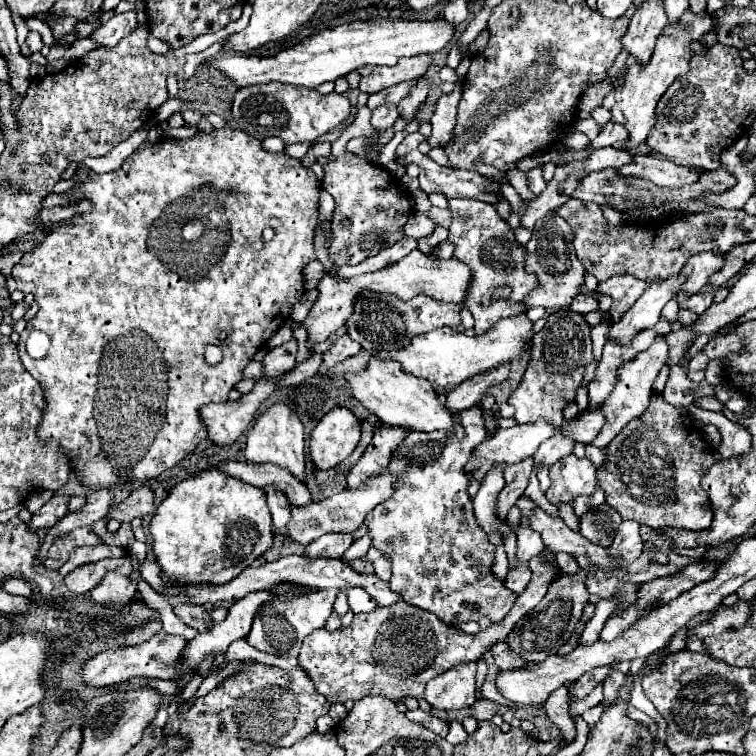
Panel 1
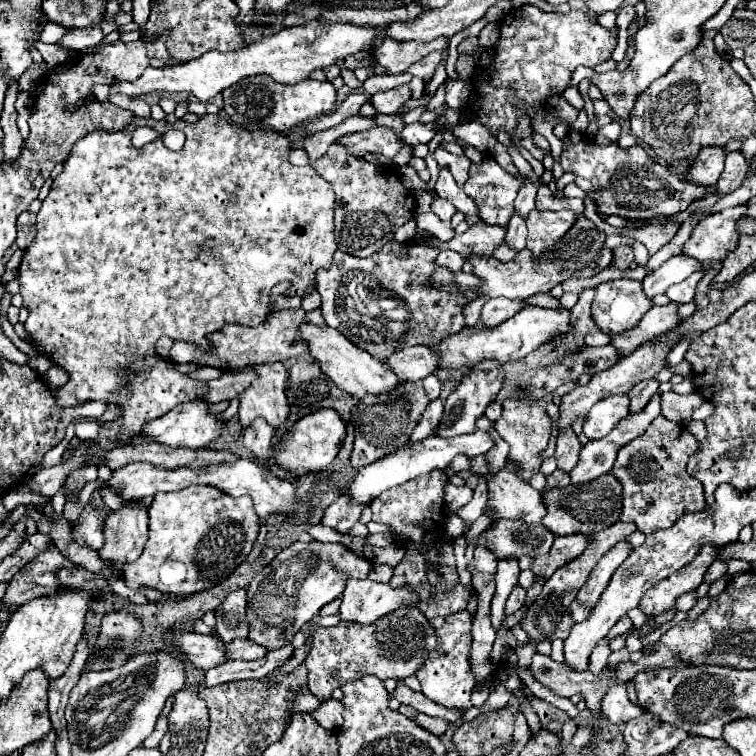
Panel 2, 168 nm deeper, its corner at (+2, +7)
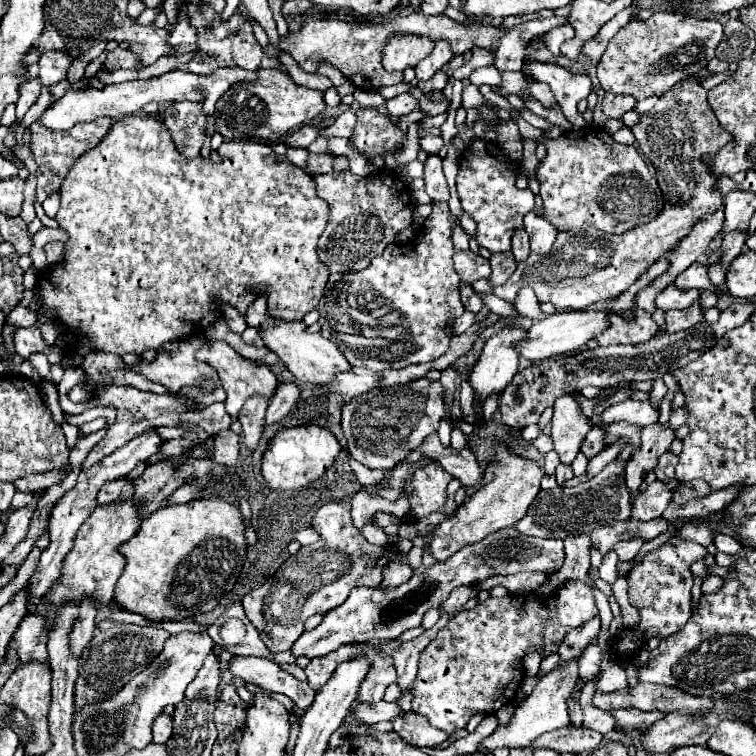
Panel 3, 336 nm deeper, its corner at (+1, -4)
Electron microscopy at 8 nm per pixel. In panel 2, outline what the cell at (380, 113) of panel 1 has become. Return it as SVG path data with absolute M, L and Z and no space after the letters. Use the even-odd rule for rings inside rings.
M401 85L401 87L389 89L389 91L375 93L375 95L371 97L371 103L373 103L373 107L377 109L377 113L393 115L393 113L397 113L397 109L399 109L407 99L411 99L409 87L407 87L407 85Z

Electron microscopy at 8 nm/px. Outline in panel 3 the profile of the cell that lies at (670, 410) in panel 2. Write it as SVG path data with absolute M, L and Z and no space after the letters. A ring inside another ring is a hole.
M650 424L650 428L642 430L638 456L626 464L626 484L630 490L638 490L642 486L642 474L656 468L658 458L670 450L672 442L674 430L670 430L666 424Z

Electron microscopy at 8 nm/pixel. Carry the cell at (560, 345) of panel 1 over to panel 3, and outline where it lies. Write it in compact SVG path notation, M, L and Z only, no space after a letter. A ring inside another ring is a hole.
M496 444L496 460L488 464L484 476L486 478L482 482L482 488L476 490L472 498L454 512L452 518L434 526L430 550L436 556L436 560L446 560L454 552L458 552L458 548L474 544L502 528L514 526L522 516L526 516L530 502L540 492L540 480L544 472L532 460L518 458L512 452L508 452L502 444Z

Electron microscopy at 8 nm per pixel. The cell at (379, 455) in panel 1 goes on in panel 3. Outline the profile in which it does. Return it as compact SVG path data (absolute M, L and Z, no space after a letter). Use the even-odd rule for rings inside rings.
M418 378L410 380L406 384L394 384L390 388L382 390L370 390L366 394L354 396L350 402L342 406L342 432L348 442L348 452L362 462L368 468L380 468L380 470L392 470L410 448L422 444L422 440L430 434L436 432L440 426L440 420L446 416L446 404L444 404L444 388L440 380L430 380L430 378Z

